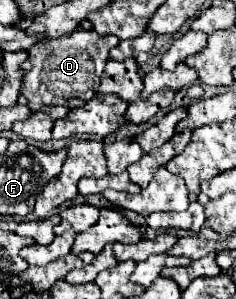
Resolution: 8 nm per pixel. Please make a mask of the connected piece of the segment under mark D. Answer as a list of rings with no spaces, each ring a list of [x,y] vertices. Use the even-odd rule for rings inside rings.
[[[76,29],[58,39],[42,39],[30,47],[28,59],[22,63],[24,83],[18,105],[38,111],[44,105],[64,105],[68,109],[82,107],[98,93],[100,75],[108,61],[108,51],[118,45],[116,35],[98,35],[94,29]]]

